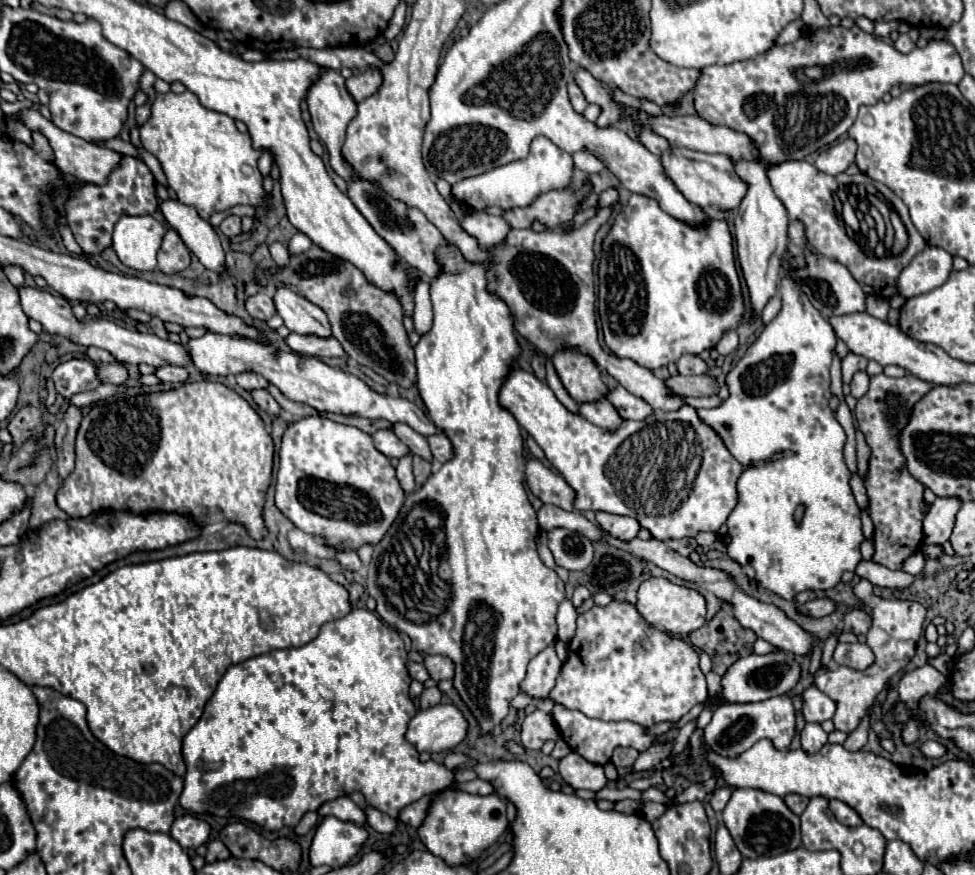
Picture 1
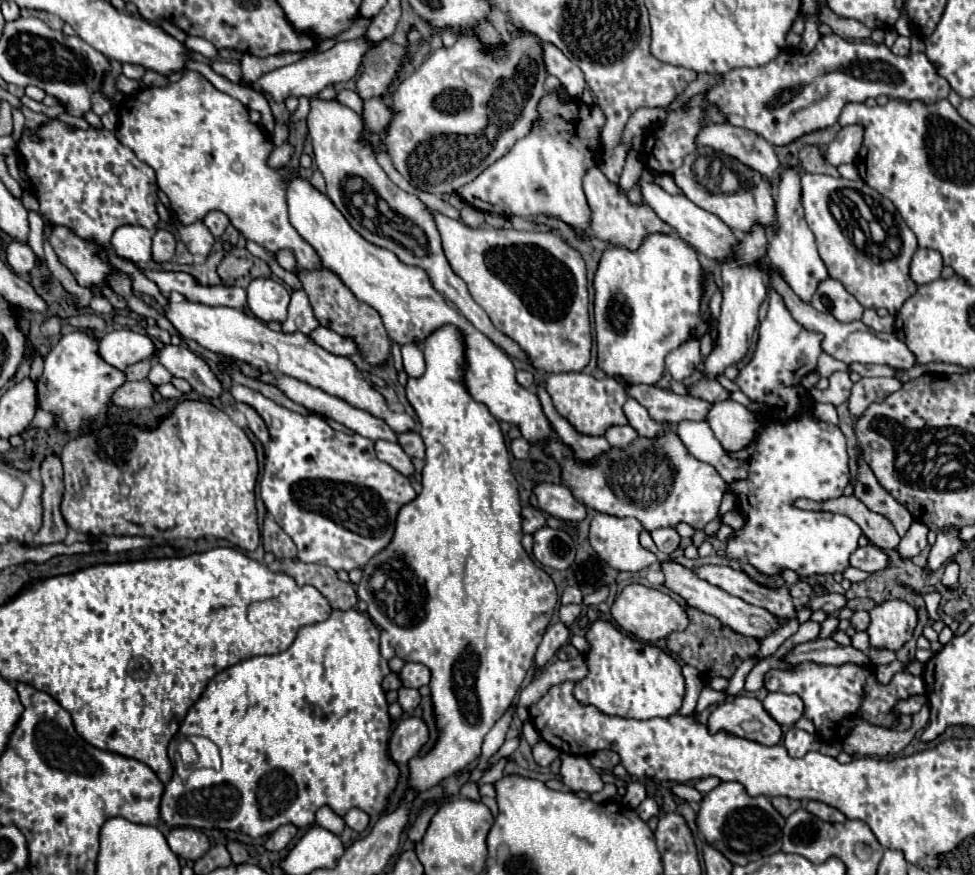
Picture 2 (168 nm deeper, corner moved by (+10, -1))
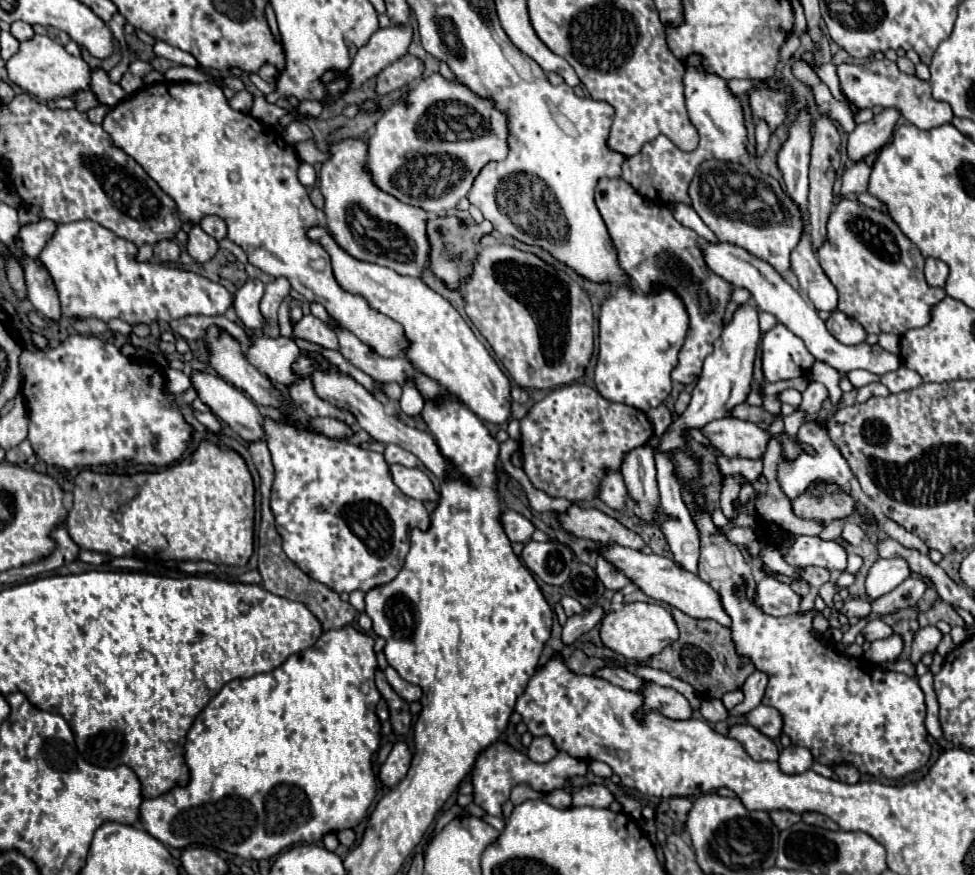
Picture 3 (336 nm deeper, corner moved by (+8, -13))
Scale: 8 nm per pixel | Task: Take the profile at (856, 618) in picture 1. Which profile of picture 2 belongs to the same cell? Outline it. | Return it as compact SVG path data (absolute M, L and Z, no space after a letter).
M855 611L853 613L853 617L851 617L851 627L855 629L855 631L865 631L867 629L867 625L869 625L869 613L867 611Z

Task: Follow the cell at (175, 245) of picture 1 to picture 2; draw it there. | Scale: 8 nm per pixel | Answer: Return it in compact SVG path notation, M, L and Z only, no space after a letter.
M157 229L153 235L153 261L165 263L173 255L175 255L175 237L165 229Z

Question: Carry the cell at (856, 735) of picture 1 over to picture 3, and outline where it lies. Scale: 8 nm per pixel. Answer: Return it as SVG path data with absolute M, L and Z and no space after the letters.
M933 625L921 627L919 631L915 631L915 635L913 635L913 645L911 645L911 647L913 647L911 659L917 663L925 653L933 653L933 651L937 649L941 637L943 637L943 633L941 633L937 627L933 627Z

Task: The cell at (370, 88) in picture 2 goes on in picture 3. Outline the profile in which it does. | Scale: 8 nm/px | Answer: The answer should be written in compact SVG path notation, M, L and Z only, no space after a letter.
M403 55L401 59L397 59L395 63L391 63L389 67L385 67L379 75L377 75L377 93L379 95L387 95L391 91L403 89L409 83L413 83L417 79L417 75L423 75L423 61L413 57L413 55Z

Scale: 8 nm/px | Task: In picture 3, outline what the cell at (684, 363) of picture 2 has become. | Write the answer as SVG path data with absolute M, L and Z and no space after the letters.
M601 177L595 189L595 203L617 247L619 263L631 277L635 289L651 293L651 285L663 281L663 285L671 285L671 289L683 297L689 315L689 333L679 351L679 365L671 377L673 381L691 385L699 377L705 357L713 351L713 343L723 331L723 315L731 301L733 287L707 269L703 251L699 249L699 235L693 229L683 227L667 207L643 203L643 197L627 181L619 177Z

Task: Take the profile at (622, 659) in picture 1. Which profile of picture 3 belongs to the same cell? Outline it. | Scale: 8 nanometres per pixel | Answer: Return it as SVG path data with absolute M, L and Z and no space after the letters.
M649 683L641 695L645 697L645 703L639 711L639 717L651 709L659 709L669 719L691 719L693 709L691 709L689 701L675 689L667 689L667 687Z

